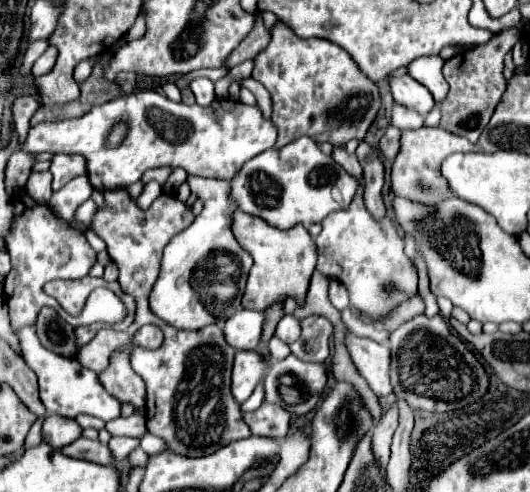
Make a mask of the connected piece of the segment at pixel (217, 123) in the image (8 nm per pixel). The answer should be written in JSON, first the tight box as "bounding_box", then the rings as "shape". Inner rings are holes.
{"bounding_box":[22,89,276,191],"shape":[[[142,89],[98,105],[78,119],[38,123],[28,129],[22,149],[28,153],[50,151],[84,155],[92,187],[108,191],[128,187],[136,183],[144,171],[164,165],[172,169],[182,167],[190,175],[230,179],[250,157],[274,147],[274,141],[276,129],[272,121],[262,119],[256,107],[242,105],[240,101],[224,101],[210,107],[188,107],[184,103],[172,103],[166,95],[152,89]],[[116,121],[128,121],[130,133],[124,143],[108,149],[104,147],[104,139]]]}

